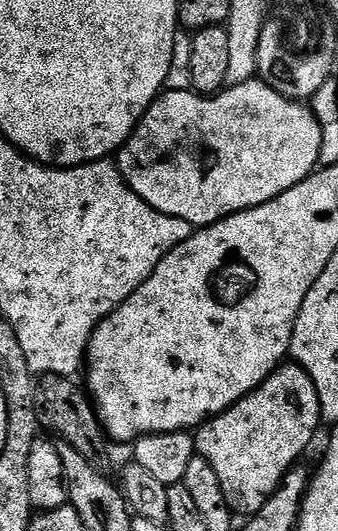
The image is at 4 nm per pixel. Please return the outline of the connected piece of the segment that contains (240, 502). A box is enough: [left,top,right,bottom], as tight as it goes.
[195,363,322,515]

